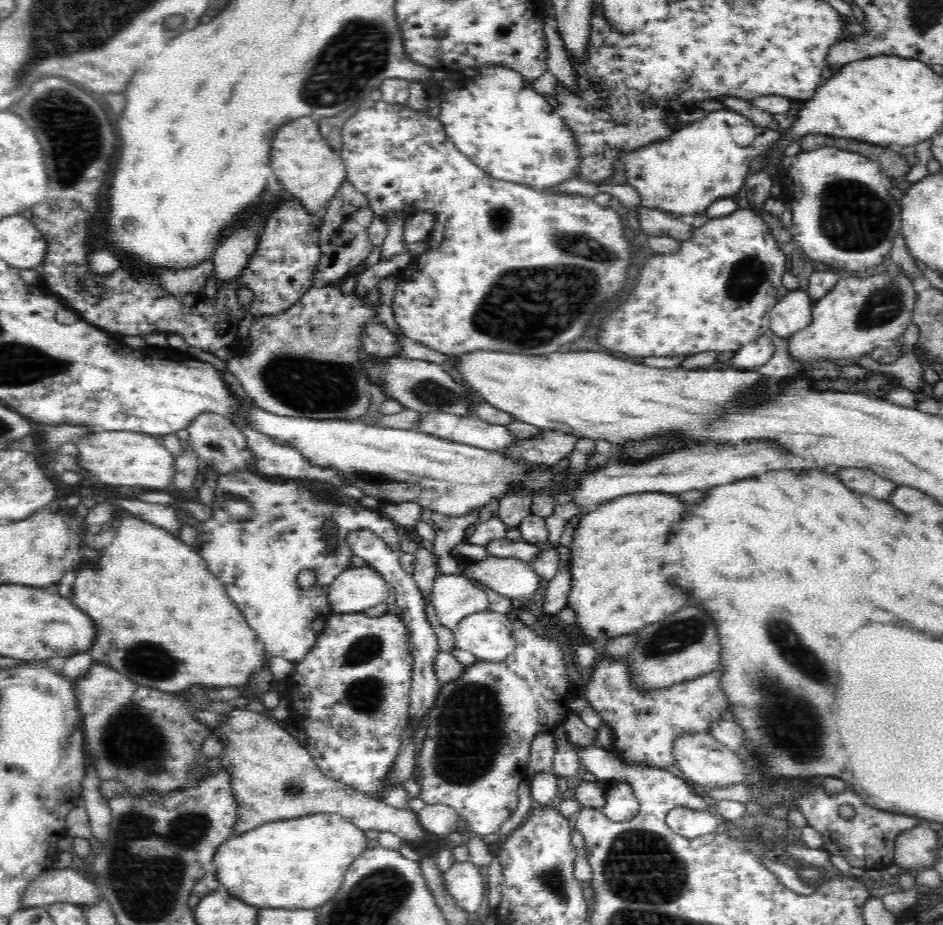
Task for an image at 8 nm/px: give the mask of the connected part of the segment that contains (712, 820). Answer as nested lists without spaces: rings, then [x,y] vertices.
[[[675,806],[668,812],[667,825],[684,838],[698,838],[712,834],[718,826],[718,820],[712,811],[699,812],[684,806]]]

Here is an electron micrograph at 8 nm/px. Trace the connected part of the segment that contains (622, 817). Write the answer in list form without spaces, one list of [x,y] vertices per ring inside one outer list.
[[[605,781],[606,802],[600,810],[614,822],[624,822],[639,813],[637,789],[628,781]]]

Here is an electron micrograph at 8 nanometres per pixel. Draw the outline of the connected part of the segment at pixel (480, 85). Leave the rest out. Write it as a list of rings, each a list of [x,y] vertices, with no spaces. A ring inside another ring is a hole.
[[[479,66],[479,75],[473,77],[466,86],[463,83],[453,91],[443,93],[441,111],[438,119],[444,125],[448,139],[456,148],[470,158],[480,169],[495,172],[497,178],[505,179],[533,187],[536,190],[545,190],[577,179],[581,172],[580,151],[576,144],[576,137],[568,128],[568,123],[560,115],[555,114],[544,95],[534,91],[532,81],[526,80],[521,74],[507,66]]]

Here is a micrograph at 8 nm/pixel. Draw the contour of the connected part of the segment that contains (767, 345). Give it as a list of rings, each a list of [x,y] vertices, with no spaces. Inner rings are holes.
[[[767,334],[758,337],[754,342],[741,346],[737,351],[727,355],[725,359],[731,366],[752,370],[756,366],[766,364],[774,351],[774,341]]]

